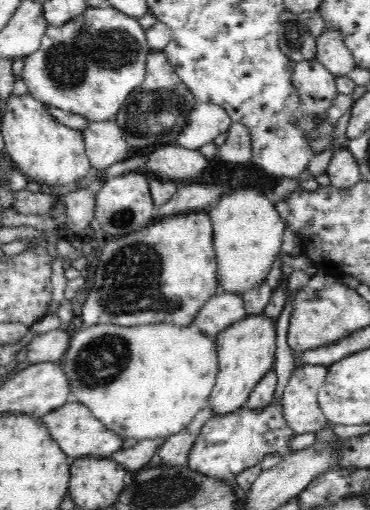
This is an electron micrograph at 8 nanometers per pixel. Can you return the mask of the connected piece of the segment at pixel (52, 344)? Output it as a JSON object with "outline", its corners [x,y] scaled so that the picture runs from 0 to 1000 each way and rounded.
{"outline":[[[151,645],[114,657],[92,659],[73,678],[73,708],[86,714],[162,710],[184,688],[192,653],[184,647]]]}

